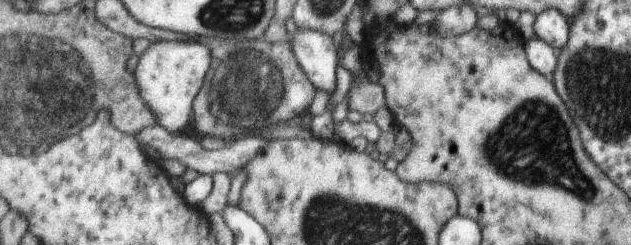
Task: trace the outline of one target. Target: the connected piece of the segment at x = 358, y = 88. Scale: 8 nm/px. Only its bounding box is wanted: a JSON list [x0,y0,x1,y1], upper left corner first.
[348,79,388,116]

